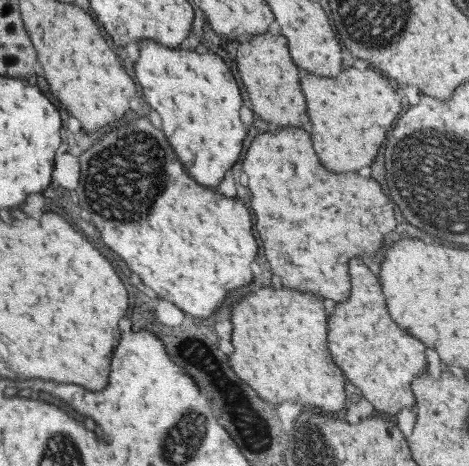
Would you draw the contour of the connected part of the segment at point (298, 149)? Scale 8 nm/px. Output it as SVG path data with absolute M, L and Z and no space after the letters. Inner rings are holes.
M280 130L280 134L260 134L244 162L242 162L244 172L248 174L248 190L252 192L252 212L256 218L256 230L266 246L266 258L274 274L278 274L282 284L292 290L302 290L302 292L314 292L320 294L325 299L324 306L326 315L330 316L334 312L335 302L344 302L350 294L350 274L348 274L348 262L350 258L358 258L362 254L376 254L382 248L384 234L394 232L396 220L394 220L394 204L382 188L376 184L372 178L362 178L356 172L350 174L332 174L328 172L318 156L312 150L310 134L304 130ZM384 204L386 204L386 230L384 222Z

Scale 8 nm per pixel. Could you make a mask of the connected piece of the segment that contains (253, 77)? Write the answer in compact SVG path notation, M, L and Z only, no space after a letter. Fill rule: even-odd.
M268 32L264 36L256 36L248 42L244 42L238 48L238 70L240 70L242 84L246 86L246 92L250 94L252 110L262 120L274 122L280 126L296 126L296 128L304 128L308 124L306 102L304 102L304 94L300 90L298 68L290 56L284 36ZM264 94L266 94L266 100L264 100ZM264 104L266 104L266 114L264 114Z

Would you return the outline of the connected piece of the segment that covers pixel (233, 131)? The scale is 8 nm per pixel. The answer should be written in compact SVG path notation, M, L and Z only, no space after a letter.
M146 40L139 42L142 46L140 58L136 63L136 80L144 90L146 102L160 114L162 130L172 144L176 156L184 164L184 168L190 172L190 176L206 188L218 188L218 184L224 180L226 172L236 164L236 160L242 154L244 138L246 138L246 126L240 118L240 88L230 72L230 68L222 62L216 54L198 54L198 52L184 50L170 50L164 48L159 42Z

